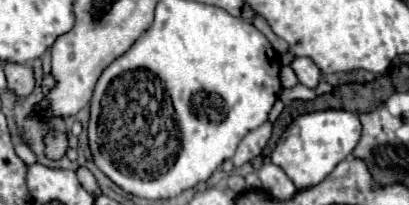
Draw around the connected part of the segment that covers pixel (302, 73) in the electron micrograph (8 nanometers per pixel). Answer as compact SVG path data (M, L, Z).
M296 57L294 63L292 63L292 69L296 71L298 79L302 85L310 87L310 89L316 89L318 83L320 83L320 69L316 67L316 63L308 57Z

